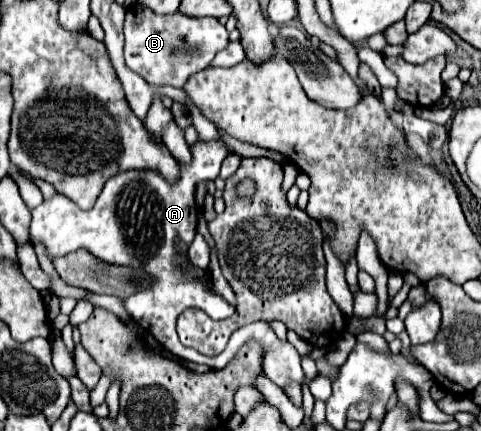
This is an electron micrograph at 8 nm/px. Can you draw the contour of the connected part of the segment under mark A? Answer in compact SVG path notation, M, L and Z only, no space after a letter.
M223 140L193 144L189 146L189 150L191 162L179 164L181 174L175 184L169 184L157 170L127 170L107 180L95 208L91 210L81 210L73 200L69 200L63 194L53 196L49 202L33 210L33 220L29 228L31 244L33 246L43 244L47 256L65 256L69 252L75 252L77 248L87 248L99 260L105 260L109 264L141 268L147 274L155 276L155 282L149 288L143 288L141 292L135 292L125 300L125 308L141 328L151 332L155 340L177 358L195 364L207 364L209 368L219 370L225 368L225 364L229 364L229 360L239 352L239 348L249 338L255 338L265 348L263 372L277 386L281 388L289 384L307 386L311 380L307 380L301 370L297 350L289 342L281 342L275 336L269 322L265 320L257 320L235 330L219 356L203 356L197 350L185 348L179 342L175 322L185 308L197 306L215 320L221 320L225 314L227 316L231 314L231 308L223 300L223 296L203 286L203 282L189 270L189 262L181 258L185 256L189 244L197 234L195 186L201 180L215 180L219 176L221 162L227 158L229 150Z

